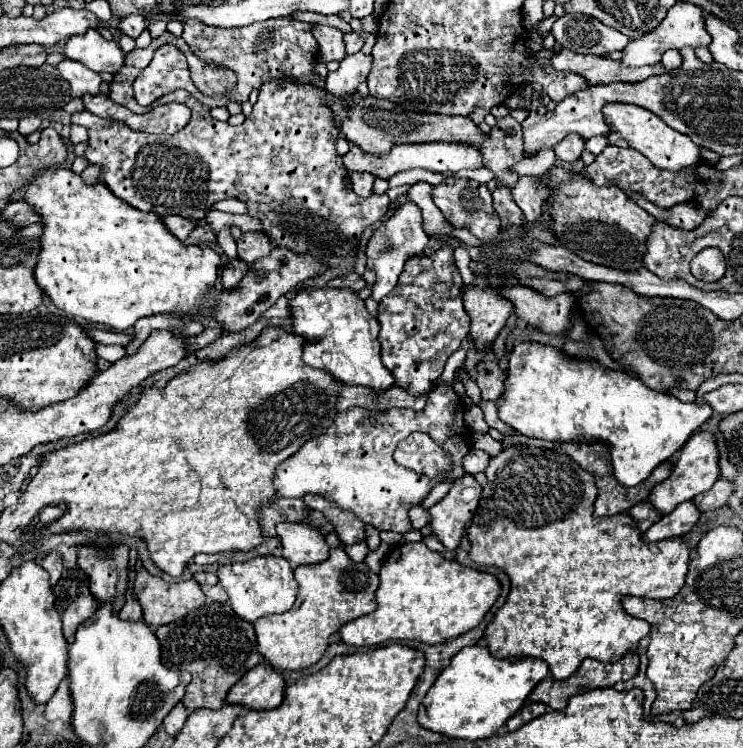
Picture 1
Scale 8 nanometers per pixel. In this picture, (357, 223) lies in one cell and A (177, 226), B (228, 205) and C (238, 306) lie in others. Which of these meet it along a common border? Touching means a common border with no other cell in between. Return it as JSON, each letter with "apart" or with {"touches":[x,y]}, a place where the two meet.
{"A":{"touches":[182,216]},"B":{"touches":[235,199]},"C":{"touches":[303,255]}}

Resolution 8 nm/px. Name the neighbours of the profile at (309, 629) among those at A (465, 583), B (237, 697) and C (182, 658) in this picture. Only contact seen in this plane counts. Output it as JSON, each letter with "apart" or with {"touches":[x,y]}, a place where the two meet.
{"A":{"touches":[369,612]},"B":{"touches":[271,666]},"C":{"touches":[256,642]}}

